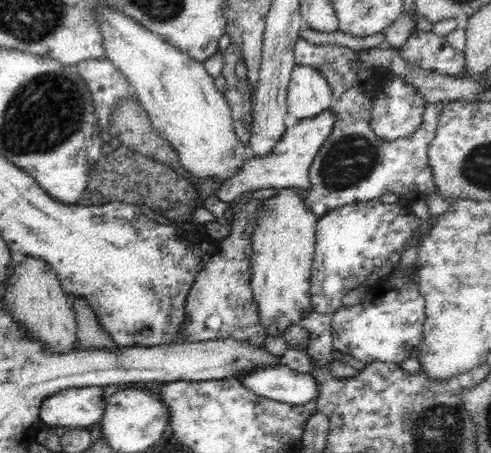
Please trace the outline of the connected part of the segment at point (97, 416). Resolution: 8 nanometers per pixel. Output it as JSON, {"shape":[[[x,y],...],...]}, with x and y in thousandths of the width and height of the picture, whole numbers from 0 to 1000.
{"shape":[[[208,852],[147,854],[100,872],[79,903],[79,929],[88,940],[112,940],[122,949],[181,945],[202,936],[218,887]]]}

